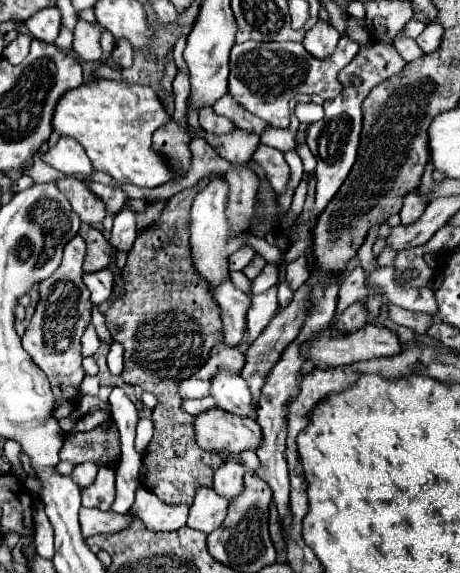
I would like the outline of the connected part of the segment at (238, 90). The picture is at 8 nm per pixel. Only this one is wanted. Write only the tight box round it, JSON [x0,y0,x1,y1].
[228,38,358,128]

